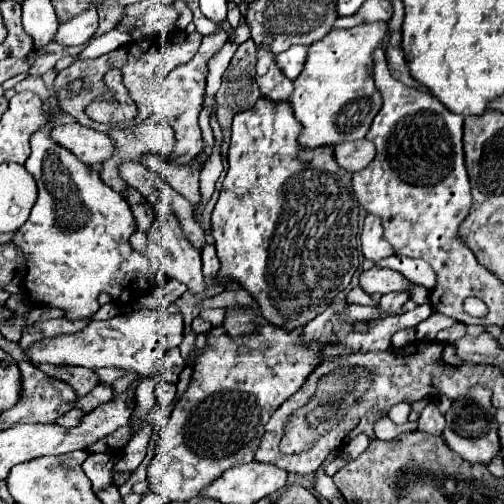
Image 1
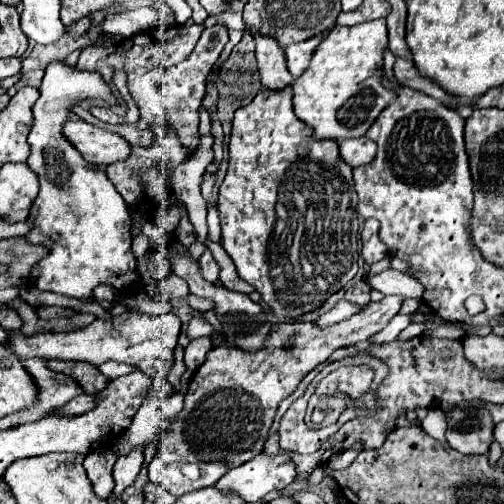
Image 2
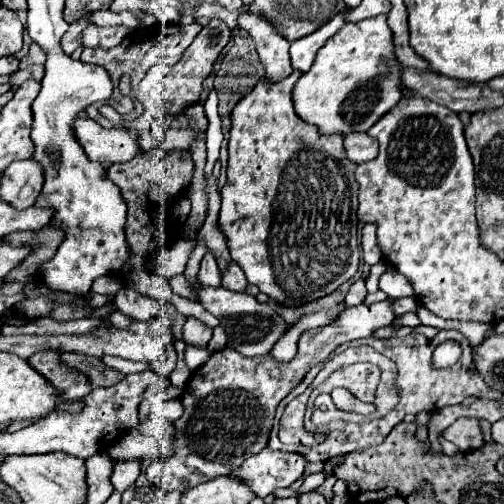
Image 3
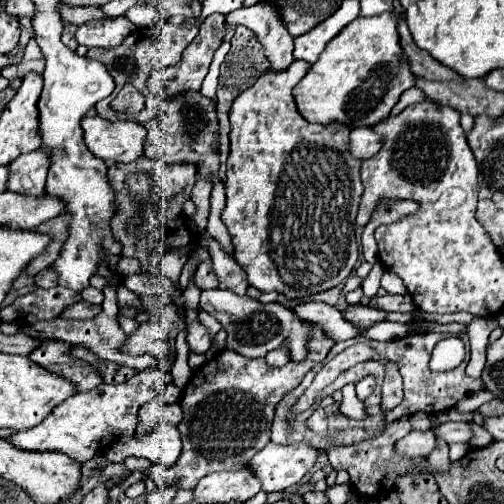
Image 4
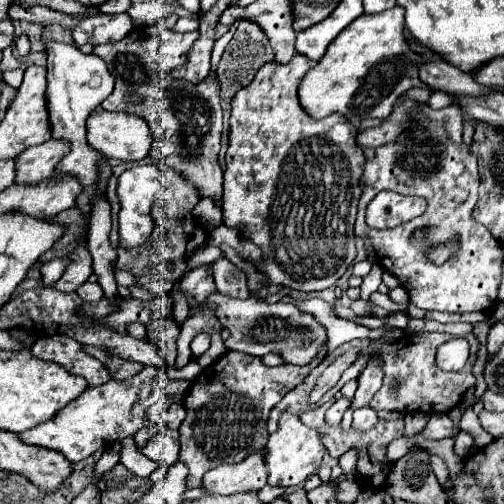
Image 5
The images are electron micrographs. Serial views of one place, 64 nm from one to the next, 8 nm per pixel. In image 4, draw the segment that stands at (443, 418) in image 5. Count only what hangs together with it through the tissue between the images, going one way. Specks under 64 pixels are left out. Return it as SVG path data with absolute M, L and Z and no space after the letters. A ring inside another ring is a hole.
M446 422L444 426L438 426L436 432L442 440L450 442L462 442L462 444L470 444L472 438L472 428L468 422Z

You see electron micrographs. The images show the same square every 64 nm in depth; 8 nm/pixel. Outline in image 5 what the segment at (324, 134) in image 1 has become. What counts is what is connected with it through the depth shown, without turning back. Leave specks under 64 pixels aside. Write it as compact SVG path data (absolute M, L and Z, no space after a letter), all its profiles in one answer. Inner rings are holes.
M402 6L380 14L362 14L330 42L324 58L302 78L298 98L310 118L322 120L338 112L358 128L366 118L386 120L398 96L420 86L416 66L420 66L420 58L408 48L404 38Z

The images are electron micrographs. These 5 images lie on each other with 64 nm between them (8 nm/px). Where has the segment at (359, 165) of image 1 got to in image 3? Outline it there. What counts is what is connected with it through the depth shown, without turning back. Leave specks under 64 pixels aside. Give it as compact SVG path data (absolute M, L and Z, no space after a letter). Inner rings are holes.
M354 132L354 134L348 134L344 138L344 150L346 150L348 160L352 160L354 164L362 164L362 162L368 162L368 160L376 158L378 144L368 134Z

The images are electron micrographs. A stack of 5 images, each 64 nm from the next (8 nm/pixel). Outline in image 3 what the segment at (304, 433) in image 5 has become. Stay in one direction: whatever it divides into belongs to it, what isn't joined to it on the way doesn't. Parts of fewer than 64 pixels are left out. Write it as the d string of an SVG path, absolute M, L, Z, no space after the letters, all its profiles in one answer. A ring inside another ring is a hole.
M264 448L264 452L244 460L244 464L230 476L244 482L254 496L266 498L276 488L288 488L296 482L302 476L304 466L306 460L300 454L272 452L270 448Z

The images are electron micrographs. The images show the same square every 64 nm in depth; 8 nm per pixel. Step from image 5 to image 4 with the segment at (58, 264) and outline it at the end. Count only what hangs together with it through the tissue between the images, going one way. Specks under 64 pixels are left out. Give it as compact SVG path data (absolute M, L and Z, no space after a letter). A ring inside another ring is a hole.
M46 268L44 272L40 272L40 274L34 276L34 282L36 282L36 286L40 286L40 288L56 286L56 274L50 272L50 268Z

